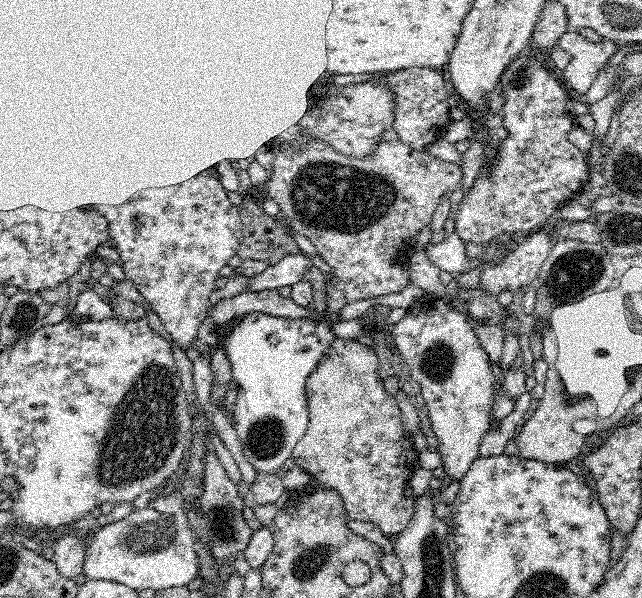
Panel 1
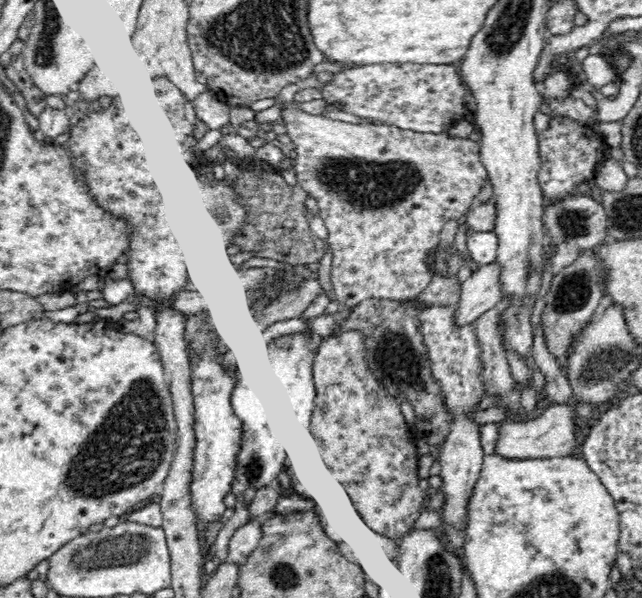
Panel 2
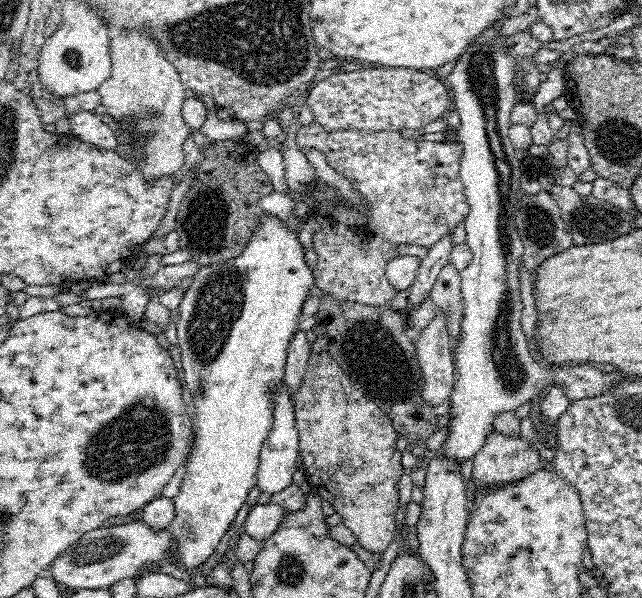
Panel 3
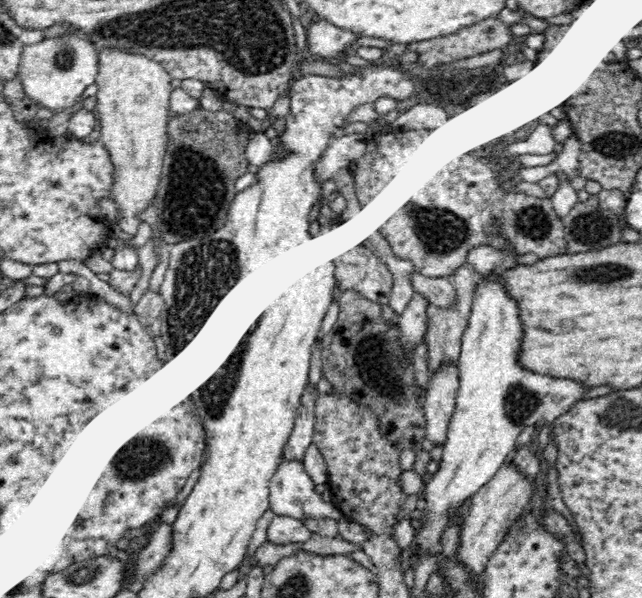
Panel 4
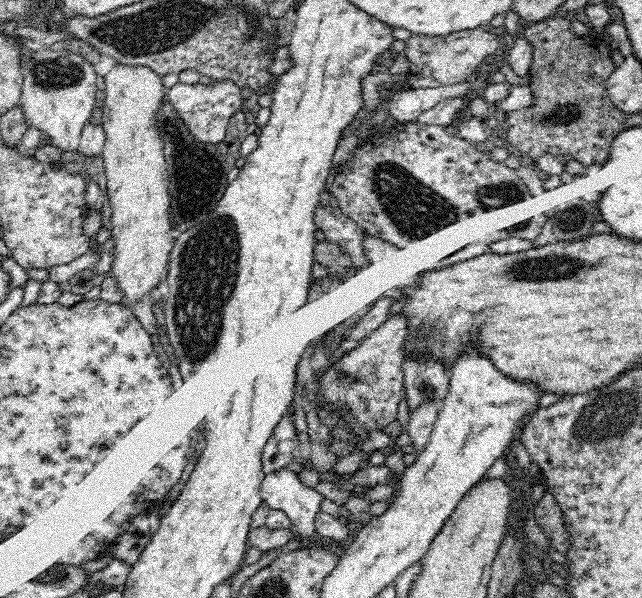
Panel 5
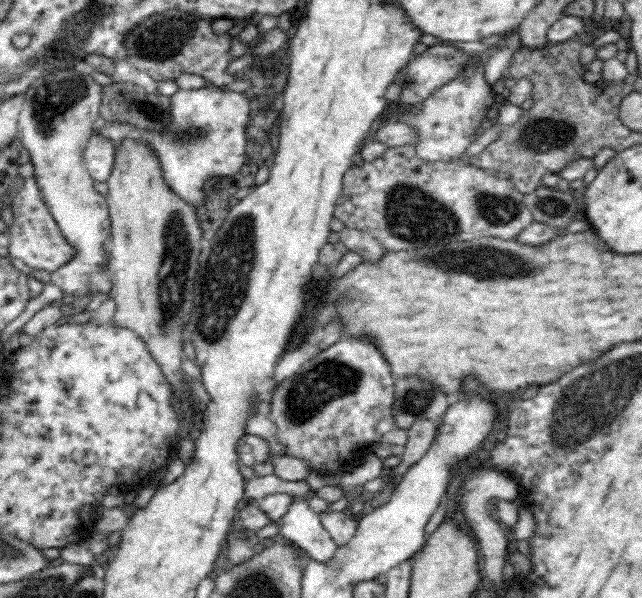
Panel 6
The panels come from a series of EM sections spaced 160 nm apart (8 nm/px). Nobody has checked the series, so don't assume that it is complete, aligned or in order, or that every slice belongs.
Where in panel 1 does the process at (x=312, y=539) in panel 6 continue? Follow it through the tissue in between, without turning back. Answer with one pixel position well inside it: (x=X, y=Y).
(x=271, y=357)

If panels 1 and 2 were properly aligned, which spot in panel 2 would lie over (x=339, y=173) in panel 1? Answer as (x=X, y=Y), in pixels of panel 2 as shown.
(x=356, y=164)

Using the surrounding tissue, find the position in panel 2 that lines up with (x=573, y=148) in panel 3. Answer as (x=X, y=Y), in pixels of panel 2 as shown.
(x=599, y=133)

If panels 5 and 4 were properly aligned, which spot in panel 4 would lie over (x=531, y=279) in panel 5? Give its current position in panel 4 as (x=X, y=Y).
(x=538, y=285)

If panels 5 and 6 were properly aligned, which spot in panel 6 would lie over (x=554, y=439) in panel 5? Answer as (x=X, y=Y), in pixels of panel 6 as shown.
(x=545, y=425)

